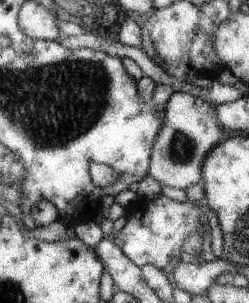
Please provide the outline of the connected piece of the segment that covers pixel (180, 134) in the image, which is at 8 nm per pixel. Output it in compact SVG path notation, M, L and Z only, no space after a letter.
M175 91L171 94L164 110L165 126L154 140L148 173L162 186L186 190L202 180L202 160L214 145L222 140L224 130L218 124L218 105L204 101L189 93Z

